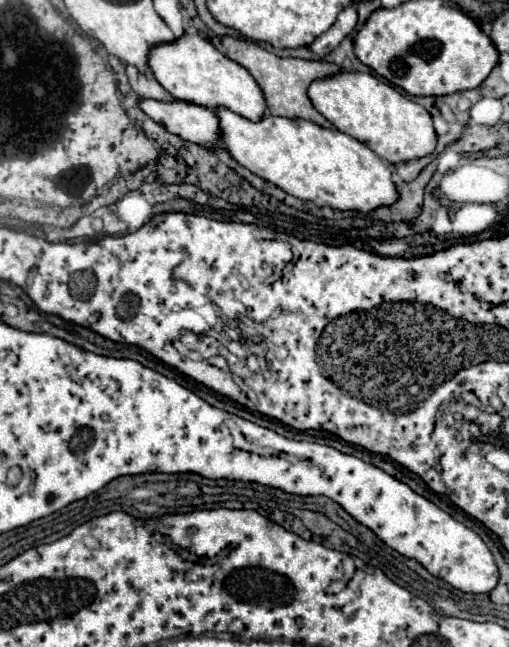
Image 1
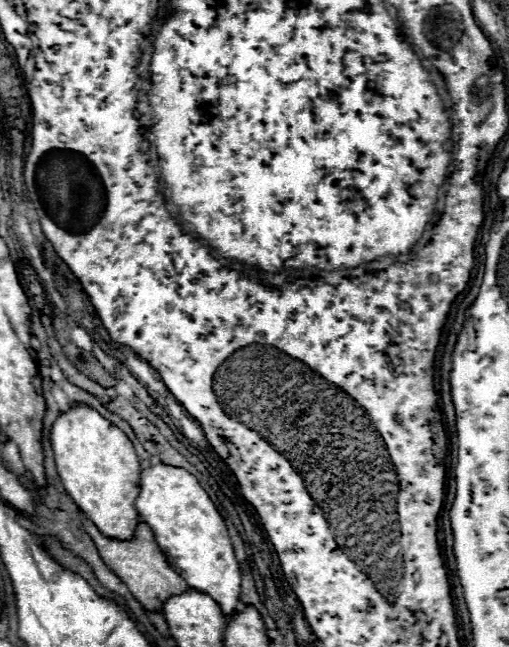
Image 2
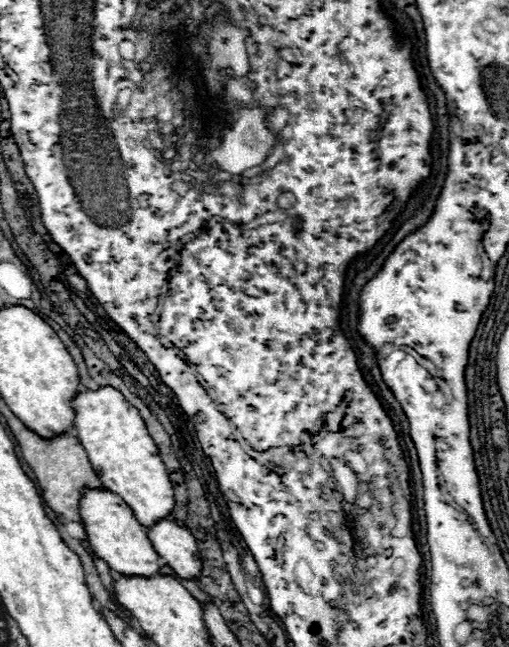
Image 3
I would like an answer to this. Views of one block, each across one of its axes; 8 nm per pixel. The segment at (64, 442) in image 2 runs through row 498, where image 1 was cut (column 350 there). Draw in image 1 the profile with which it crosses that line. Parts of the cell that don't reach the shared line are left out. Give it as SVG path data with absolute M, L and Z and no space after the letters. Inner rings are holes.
M340 72L336 76L312 82L308 96L314 108L340 132L360 140L388 164L422 158L432 154L436 148L438 140L430 112L402 96L396 88L378 76L362 72Z

